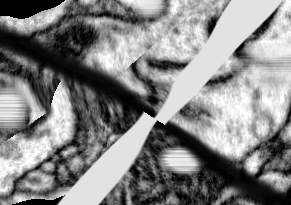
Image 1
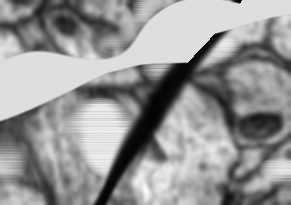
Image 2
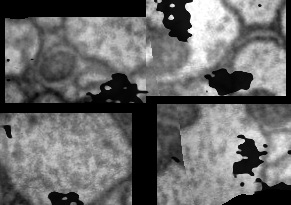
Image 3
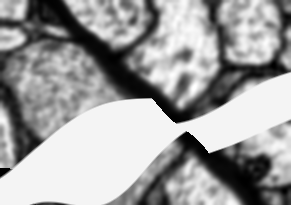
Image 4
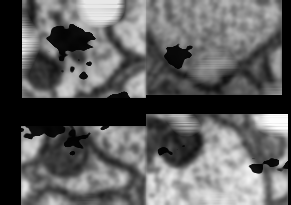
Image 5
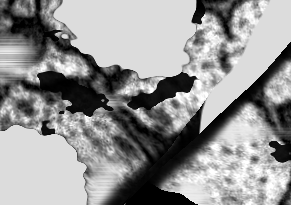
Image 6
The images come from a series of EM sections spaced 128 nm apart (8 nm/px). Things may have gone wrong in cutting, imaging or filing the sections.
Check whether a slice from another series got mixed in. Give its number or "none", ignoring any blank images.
1

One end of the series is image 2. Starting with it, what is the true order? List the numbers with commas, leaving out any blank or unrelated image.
2, 3, 5, 6, 4

